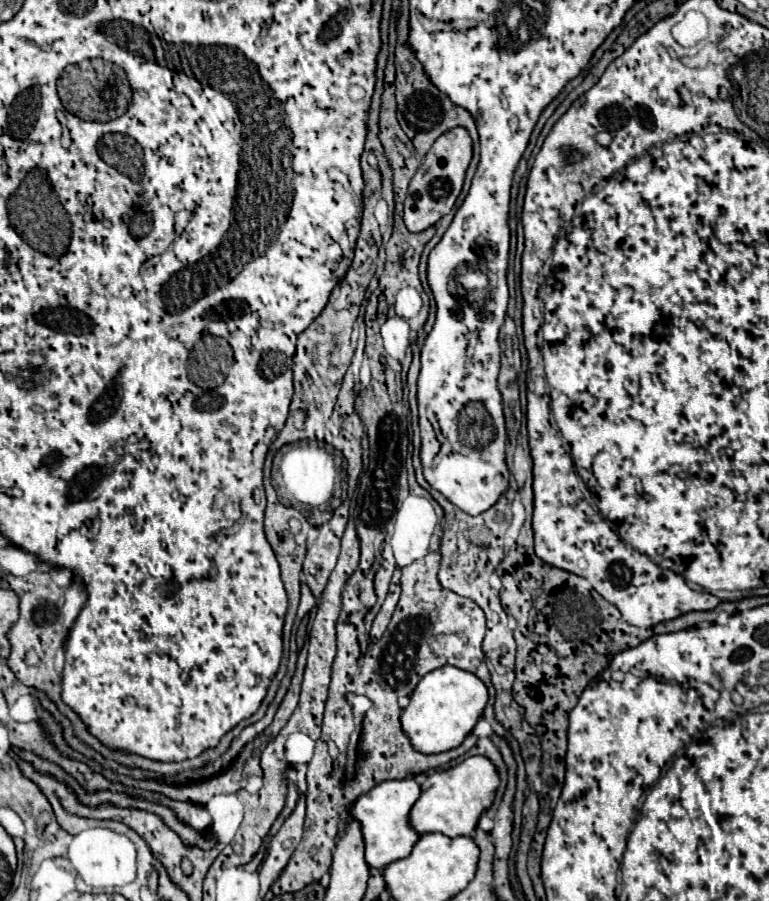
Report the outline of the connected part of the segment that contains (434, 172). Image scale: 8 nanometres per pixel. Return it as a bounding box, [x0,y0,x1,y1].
[404,127,472,233]

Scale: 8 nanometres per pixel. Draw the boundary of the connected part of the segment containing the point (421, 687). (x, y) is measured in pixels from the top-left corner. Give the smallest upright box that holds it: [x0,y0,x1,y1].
[400,665,488,755]

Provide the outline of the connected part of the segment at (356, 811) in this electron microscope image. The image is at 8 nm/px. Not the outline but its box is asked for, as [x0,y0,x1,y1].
[350,777,420,869]

